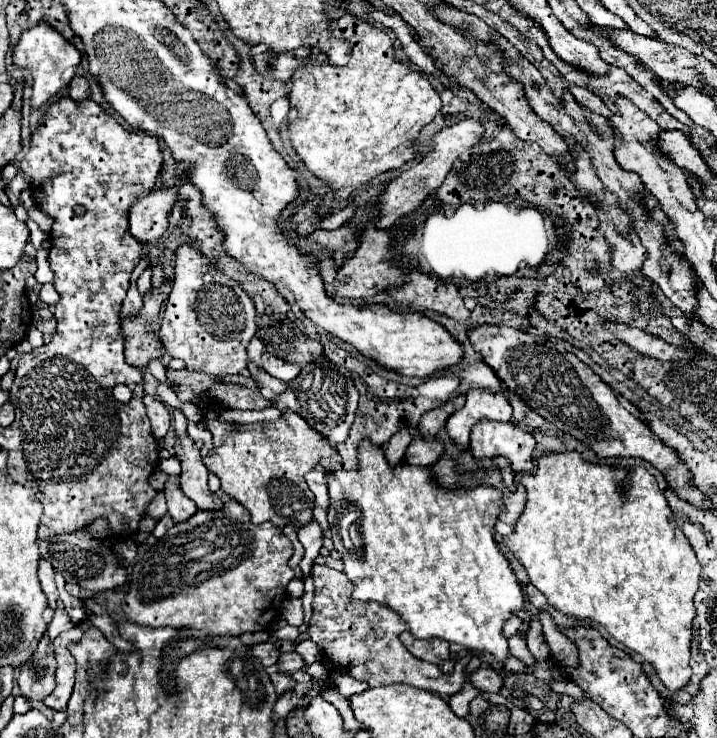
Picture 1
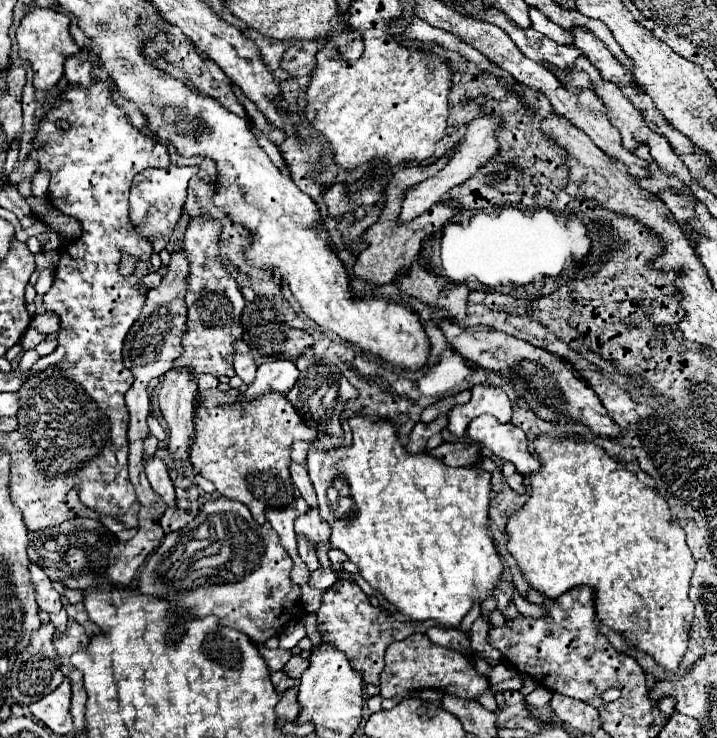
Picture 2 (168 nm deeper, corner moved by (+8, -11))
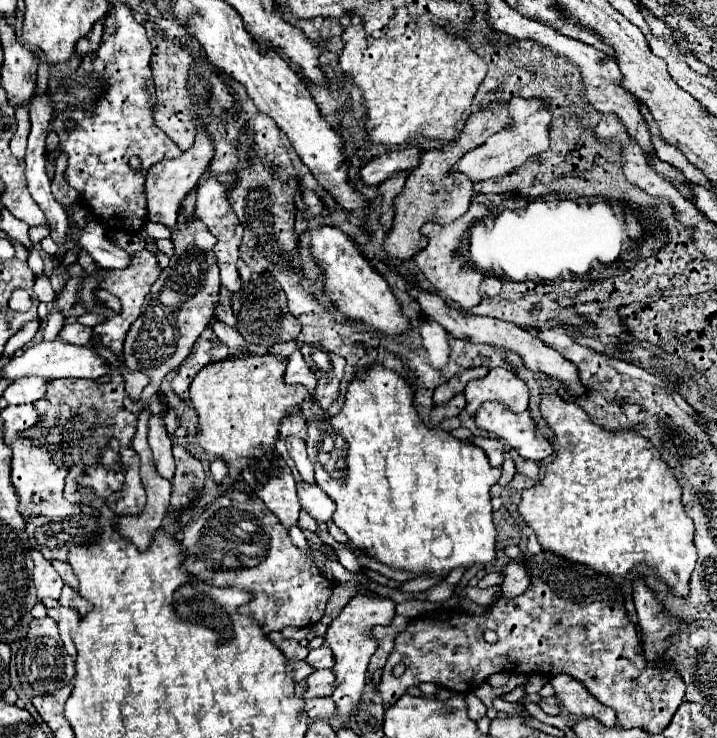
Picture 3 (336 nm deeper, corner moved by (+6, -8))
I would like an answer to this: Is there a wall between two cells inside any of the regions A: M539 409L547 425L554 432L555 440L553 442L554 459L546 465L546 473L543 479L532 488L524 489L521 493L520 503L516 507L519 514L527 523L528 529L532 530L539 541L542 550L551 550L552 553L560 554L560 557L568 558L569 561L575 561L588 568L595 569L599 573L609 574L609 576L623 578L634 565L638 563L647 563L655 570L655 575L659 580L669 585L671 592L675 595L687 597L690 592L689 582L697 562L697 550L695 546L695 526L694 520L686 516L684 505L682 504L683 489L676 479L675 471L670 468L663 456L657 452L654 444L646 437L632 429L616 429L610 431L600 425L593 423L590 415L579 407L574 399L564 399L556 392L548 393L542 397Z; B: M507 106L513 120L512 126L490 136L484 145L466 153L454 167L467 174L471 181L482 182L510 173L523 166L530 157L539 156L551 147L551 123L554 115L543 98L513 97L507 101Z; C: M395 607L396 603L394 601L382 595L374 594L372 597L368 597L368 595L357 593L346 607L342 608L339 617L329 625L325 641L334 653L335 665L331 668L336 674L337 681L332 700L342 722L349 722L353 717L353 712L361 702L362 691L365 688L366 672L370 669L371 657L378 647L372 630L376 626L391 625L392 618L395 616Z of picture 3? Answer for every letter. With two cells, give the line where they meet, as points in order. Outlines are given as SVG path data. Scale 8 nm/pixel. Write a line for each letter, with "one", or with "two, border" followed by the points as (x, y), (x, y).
A: one
B: one
C: one

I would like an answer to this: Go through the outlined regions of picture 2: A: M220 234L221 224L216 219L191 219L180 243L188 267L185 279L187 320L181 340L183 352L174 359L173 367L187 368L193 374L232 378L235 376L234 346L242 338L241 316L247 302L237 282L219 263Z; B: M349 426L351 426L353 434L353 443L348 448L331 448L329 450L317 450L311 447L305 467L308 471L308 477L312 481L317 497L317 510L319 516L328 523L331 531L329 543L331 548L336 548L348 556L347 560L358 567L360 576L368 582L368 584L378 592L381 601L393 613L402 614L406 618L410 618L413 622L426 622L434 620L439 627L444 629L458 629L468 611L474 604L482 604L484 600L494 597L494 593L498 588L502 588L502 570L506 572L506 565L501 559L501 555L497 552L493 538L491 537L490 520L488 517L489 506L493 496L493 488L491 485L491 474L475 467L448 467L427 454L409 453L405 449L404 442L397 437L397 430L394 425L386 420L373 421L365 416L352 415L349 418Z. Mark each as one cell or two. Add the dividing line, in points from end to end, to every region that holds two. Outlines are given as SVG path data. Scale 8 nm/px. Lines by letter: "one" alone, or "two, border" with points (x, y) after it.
A: one
B: one

